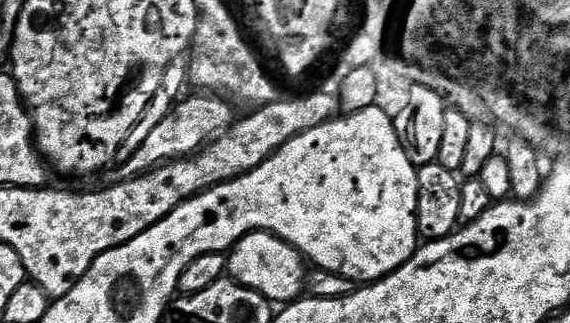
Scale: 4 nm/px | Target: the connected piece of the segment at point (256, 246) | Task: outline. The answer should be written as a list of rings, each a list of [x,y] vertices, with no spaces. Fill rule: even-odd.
[[[248,232],[248,234],[246,234],[245,237],[243,237],[233,248],[230,248],[227,253],[228,275],[232,277],[232,279],[236,280],[238,284],[242,284],[243,286],[247,286],[251,290],[255,290],[259,294],[263,294],[266,300],[272,302],[277,306],[292,304],[294,300],[302,299],[303,293],[307,288],[307,271],[305,272],[305,268],[307,269],[307,261],[305,257],[302,256],[296,248],[292,248],[283,238],[279,238],[277,235],[275,235],[274,232]]]

